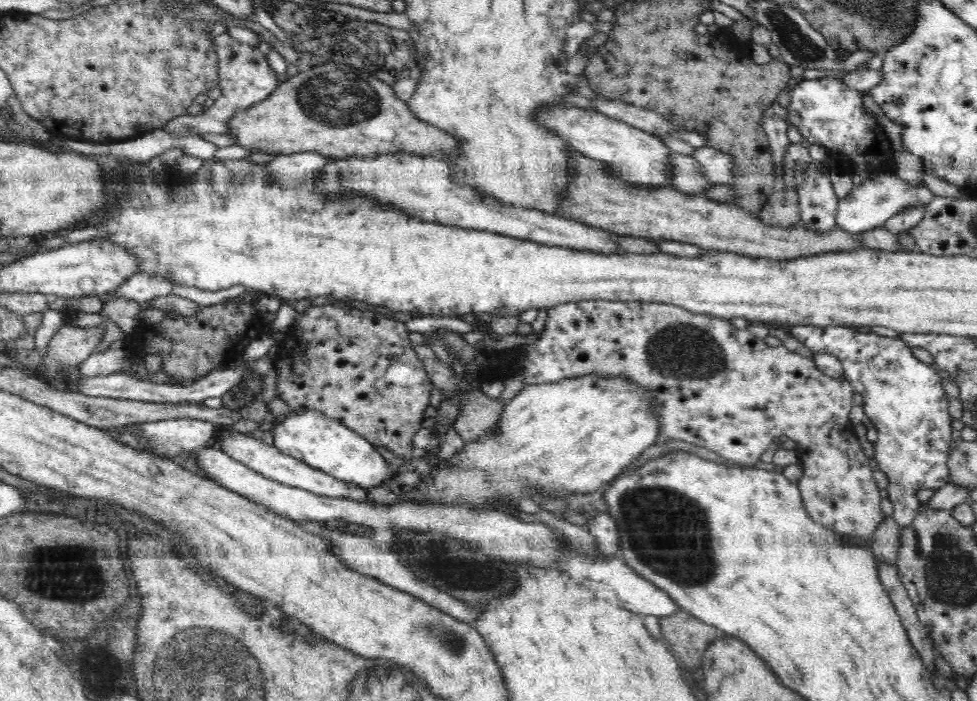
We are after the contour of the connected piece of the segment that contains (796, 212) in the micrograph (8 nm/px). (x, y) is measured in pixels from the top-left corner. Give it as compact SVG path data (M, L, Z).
M785 188L783 191L773 191L758 218L768 225L781 226L782 228L801 224L799 196L795 189Z

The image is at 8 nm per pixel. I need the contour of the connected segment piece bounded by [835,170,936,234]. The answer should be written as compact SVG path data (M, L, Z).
M886 172L874 179L865 177L861 185L856 185L854 190L843 199L839 199L835 212L835 226L850 233L861 233L871 228L884 225L888 219L900 212L906 212L914 206L926 206L934 200L936 194L925 185L912 185L901 177Z

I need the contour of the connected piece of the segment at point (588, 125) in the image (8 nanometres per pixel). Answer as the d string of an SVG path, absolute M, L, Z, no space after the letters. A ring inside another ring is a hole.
M556 108L550 112L549 126L560 135L570 147L588 158L602 161L608 175L624 183L638 187L669 188L674 180L672 173L672 152L665 144L641 129L629 126L624 122L609 118L592 109Z

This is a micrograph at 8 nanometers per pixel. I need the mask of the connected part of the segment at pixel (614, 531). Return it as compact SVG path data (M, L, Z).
M598 513L584 525L588 532L595 536L598 549L608 556L620 554L619 532L615 519L609 513Z

